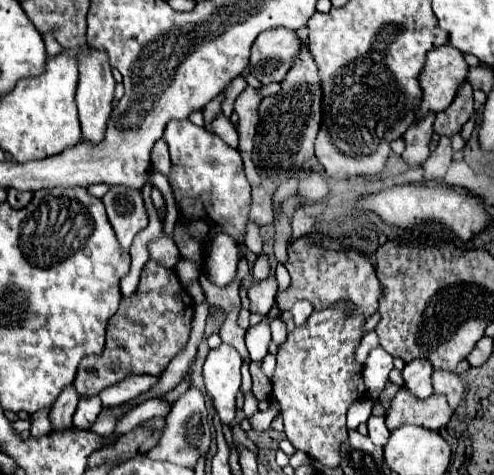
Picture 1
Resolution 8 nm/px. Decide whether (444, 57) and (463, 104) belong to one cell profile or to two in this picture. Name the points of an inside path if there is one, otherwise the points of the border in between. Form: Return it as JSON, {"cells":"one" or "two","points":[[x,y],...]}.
{"cells":"two","points":[[436,115],[439,112],[446,110],[451,105],[451,102],[453,102],[454,97],[456,96],[457,88],[463,82],[466,81]]}

